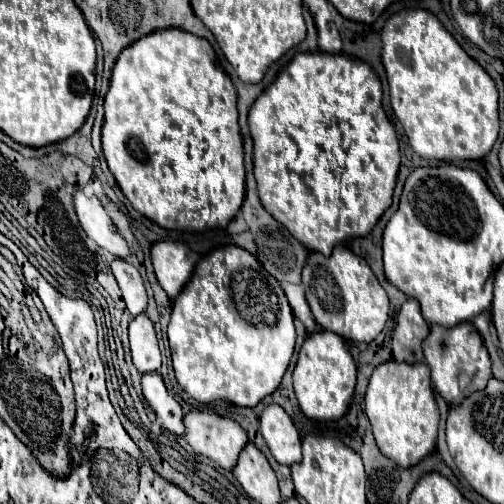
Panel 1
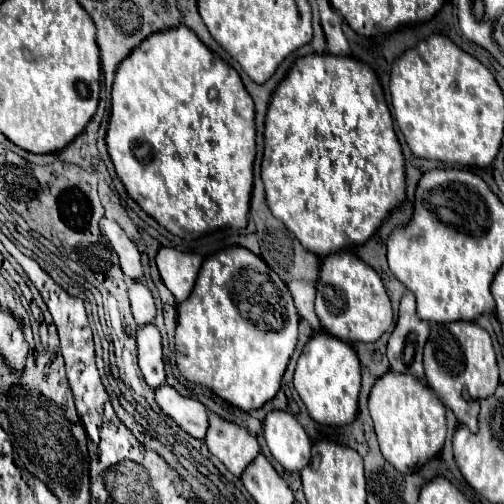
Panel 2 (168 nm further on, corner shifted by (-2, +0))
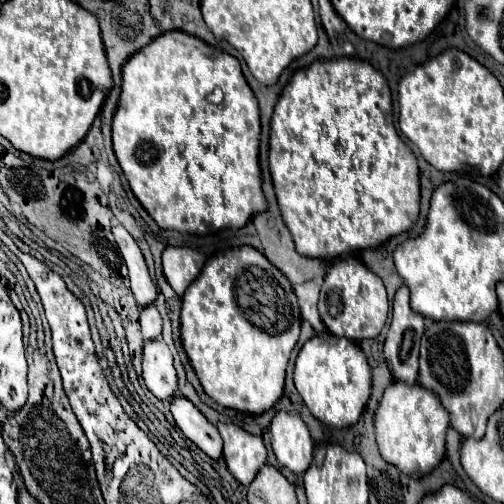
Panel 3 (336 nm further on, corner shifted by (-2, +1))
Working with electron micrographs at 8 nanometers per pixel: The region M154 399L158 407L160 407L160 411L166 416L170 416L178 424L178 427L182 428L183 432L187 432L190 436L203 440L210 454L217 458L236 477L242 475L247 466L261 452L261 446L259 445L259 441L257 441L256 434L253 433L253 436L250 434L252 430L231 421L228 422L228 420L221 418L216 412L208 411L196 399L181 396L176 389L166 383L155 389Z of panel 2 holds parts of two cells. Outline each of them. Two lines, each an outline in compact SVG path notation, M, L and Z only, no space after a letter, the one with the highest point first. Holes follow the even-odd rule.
M168 384L155 389L154 399L166 416L170 416L183 432L203 440L209 426L209 411L196 399L185 398Z
M209 411L209 426L203 438L210 454L239 477L261 452L256 434L242 425L228 422L216 412Z

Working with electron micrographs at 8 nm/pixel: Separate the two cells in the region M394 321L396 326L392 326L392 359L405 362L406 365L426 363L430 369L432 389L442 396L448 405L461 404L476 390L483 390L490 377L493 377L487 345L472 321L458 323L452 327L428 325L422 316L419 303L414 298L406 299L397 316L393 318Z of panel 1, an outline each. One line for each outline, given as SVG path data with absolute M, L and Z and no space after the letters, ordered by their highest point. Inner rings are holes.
M414 298L406 299L397 316L393 318L394 321L396 326L392 326L392 359L405 362L406 365L423 363L425 358L422 346L431 325L422 316L419 303Z
M472 321L456 326L431 325L422 346L424 358L430 369L432 389L442 396L448 405L458 405L476 390L483 390L492 375L491 358L482 336Z

